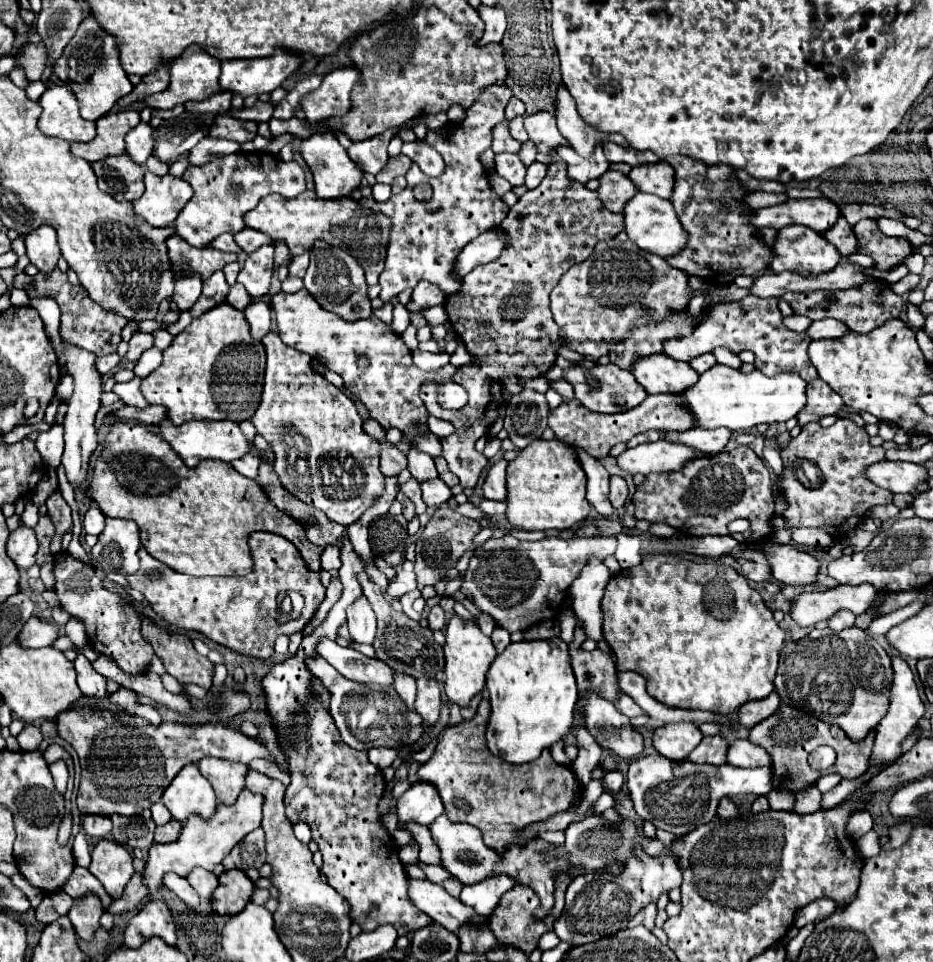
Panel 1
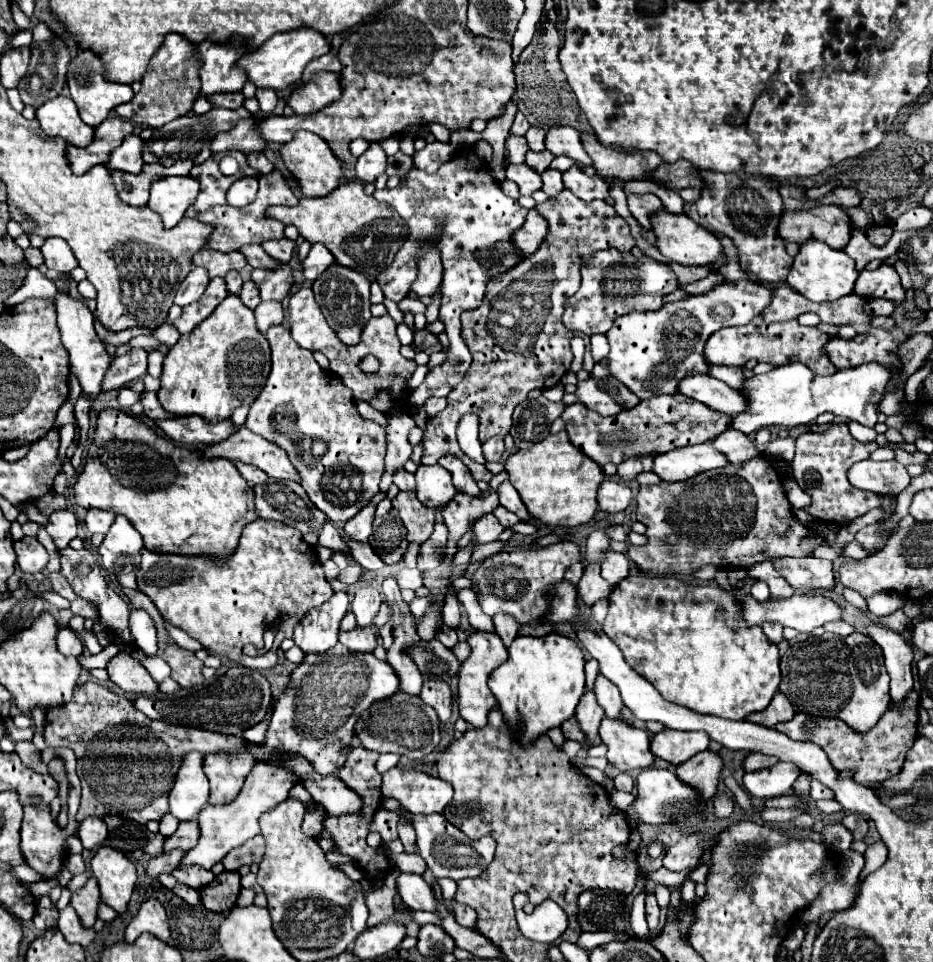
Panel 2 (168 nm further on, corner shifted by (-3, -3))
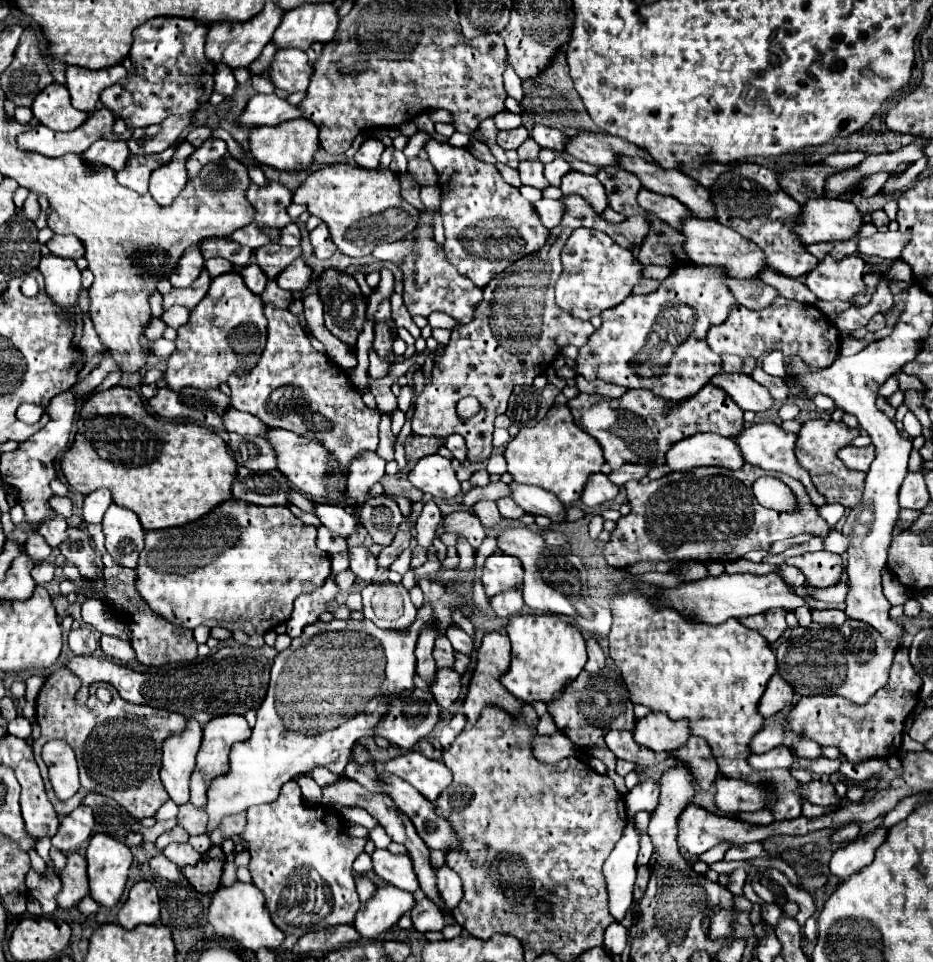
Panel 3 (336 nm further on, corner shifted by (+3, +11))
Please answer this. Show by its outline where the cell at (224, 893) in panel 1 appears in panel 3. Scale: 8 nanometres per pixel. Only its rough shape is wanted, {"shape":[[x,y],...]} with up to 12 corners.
{"shape":[[211,846],[197,866],[181,872],[197,892],[221,888],[225,854]]}

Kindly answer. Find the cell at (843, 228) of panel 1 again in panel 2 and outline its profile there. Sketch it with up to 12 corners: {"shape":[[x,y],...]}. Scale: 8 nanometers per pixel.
{"shape":[[853,230],[843,250],[863,270],[875,258],[891,256],[887,246],[873,246],[865,232]]}

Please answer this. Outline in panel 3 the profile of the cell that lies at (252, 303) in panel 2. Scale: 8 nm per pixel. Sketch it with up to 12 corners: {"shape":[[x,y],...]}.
{"shape":[[257,264],[239,270],[245,286],[253,294],[261,294],[267,276]]}

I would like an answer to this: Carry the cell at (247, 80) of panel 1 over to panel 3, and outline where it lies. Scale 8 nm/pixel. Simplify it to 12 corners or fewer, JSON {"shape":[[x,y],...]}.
{"shape":[[305,4],[283,14],[271,44],[305,52],[331,42],[333,4]]}

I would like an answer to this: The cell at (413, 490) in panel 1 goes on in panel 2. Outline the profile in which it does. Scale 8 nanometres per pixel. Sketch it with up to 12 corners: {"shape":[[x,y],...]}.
{"shape":[[405,468],[395,472],[399,490],[415,490],[415,478]]}

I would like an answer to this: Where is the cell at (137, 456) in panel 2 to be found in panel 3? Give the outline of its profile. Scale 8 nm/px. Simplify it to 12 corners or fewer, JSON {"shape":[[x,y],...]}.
{"shape":[[135,390],[91,394],[61,458],[143,530],[233,500],[223,438],[151,416]]}

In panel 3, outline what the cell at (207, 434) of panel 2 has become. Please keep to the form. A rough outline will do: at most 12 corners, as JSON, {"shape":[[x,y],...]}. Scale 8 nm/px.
{"shape":[[247,412],[221,414],[225,432],[261,436],[265,424]]}

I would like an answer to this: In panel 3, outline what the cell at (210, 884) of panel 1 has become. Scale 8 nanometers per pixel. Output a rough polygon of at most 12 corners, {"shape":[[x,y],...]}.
{"shape":[[169,844],[163,850],[179,868],[193,866],[201,854],[191,844]]}

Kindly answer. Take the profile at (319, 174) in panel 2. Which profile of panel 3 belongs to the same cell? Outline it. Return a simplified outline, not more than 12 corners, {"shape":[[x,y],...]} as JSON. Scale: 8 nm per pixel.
{"shape":[[307,118],[251,130],[257,162],[309,170],[321,148]]}

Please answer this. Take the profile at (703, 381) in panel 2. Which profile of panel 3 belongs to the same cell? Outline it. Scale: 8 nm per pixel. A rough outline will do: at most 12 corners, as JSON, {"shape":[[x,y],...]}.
{"shape":[[717,374],[709,384],[727,392],[741,410],[765,412],[769,390],[747,374]]}

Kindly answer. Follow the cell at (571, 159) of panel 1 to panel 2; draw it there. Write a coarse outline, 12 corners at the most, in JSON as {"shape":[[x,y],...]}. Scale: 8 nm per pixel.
{"shape":[[577,166],[563,172],[563,184],[585,202],[605,200],[609,186]]}

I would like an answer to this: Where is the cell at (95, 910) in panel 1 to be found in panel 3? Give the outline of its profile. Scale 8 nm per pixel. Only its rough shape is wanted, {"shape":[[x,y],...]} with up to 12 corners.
{"shape":[[79,852],[59,872],[61,908],[73,908],[89,894],[87,860]]}

